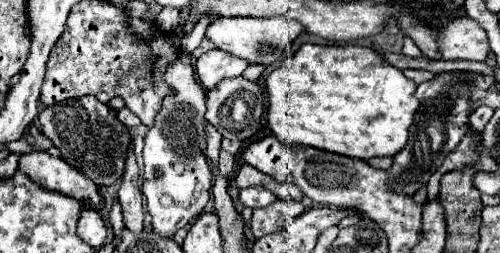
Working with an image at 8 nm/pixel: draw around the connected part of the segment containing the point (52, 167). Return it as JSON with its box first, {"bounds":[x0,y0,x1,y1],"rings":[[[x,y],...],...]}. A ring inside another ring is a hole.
{"bounds":[19,151,101,207],"rings":[[[33,151],[19,157],[19,171],[25,173],[33,183],[47,191],[63,193],[77,201],[85,201],[91,207],[101,203],[99,189],[93,181],[89,181],[79,171],[71,169],[61,157],[53,157],[49,153]]]}

